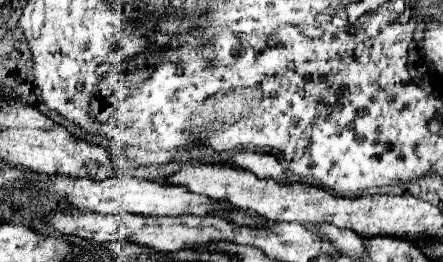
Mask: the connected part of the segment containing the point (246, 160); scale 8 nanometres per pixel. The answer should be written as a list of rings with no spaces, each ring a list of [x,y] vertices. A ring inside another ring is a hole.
[[[238,152],[232,156],[232,162],[244,170],[252,170],[260,178],[274,178],[274,180],[286,180],[284,170],[276,156],[262,154],[262,152]]]

